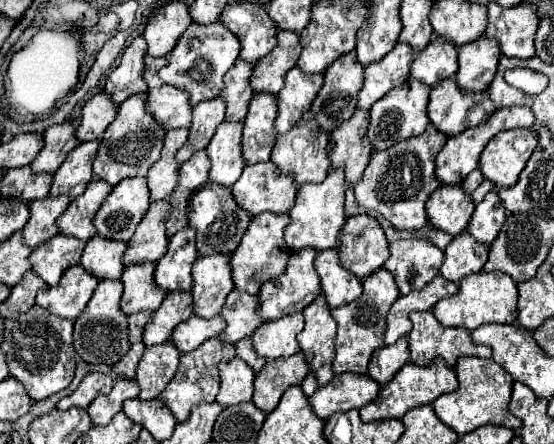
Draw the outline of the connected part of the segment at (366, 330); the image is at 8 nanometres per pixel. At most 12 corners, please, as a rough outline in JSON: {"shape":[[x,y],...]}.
{"shape":[[378,269],[360,299],[334,309],[334,375],[366,375],[400,297]]}

